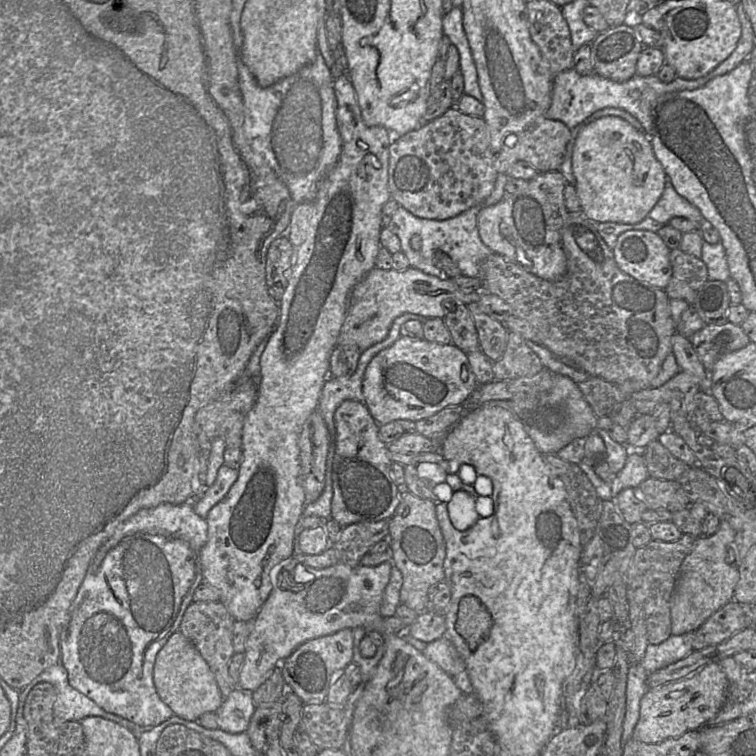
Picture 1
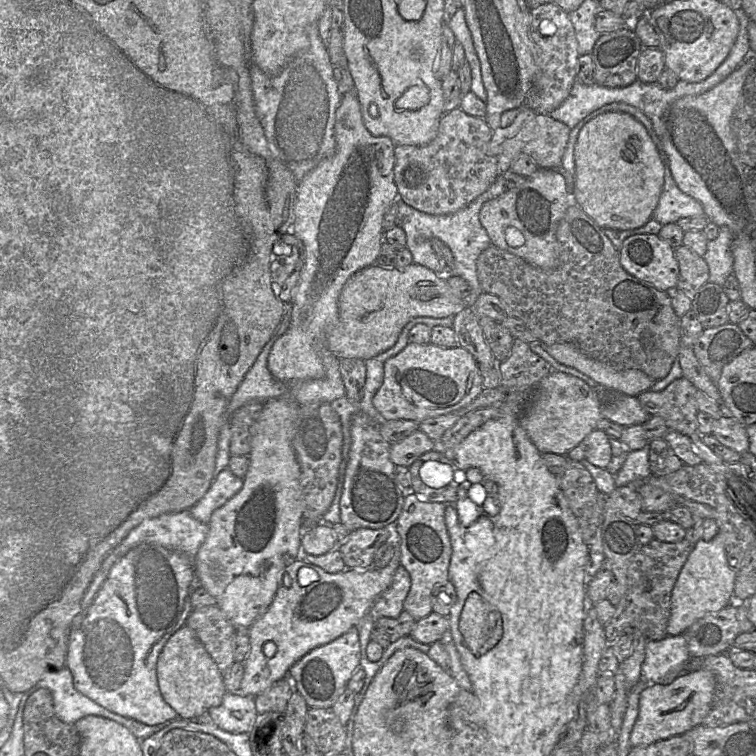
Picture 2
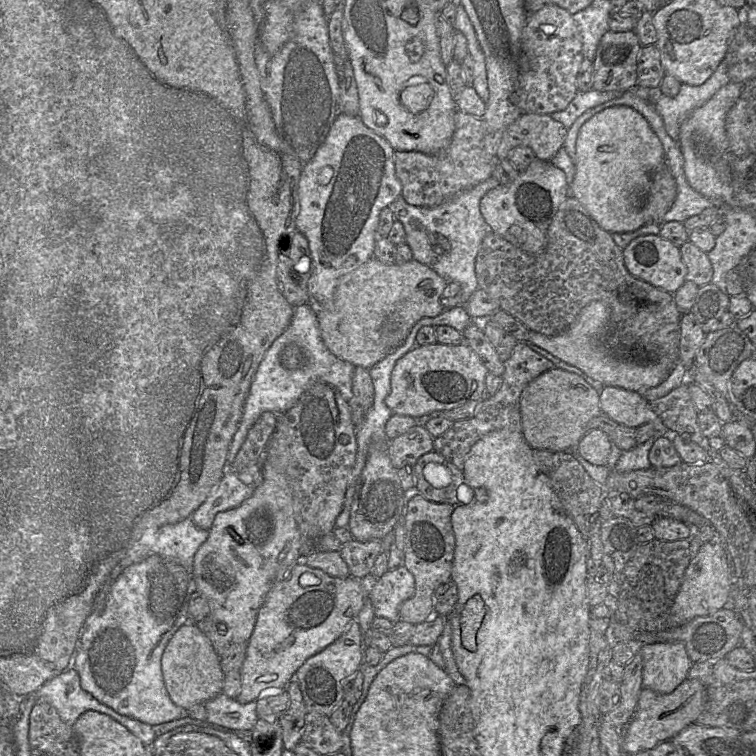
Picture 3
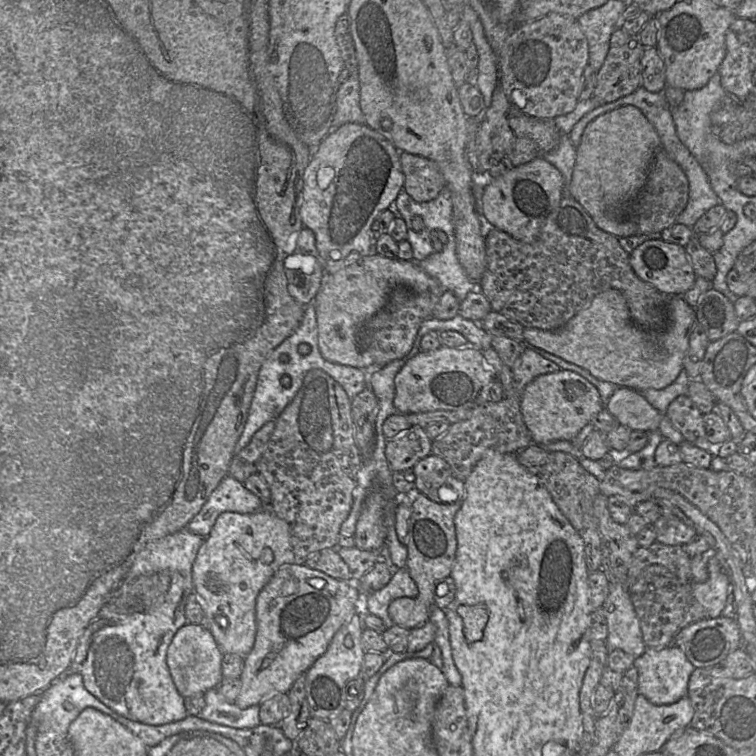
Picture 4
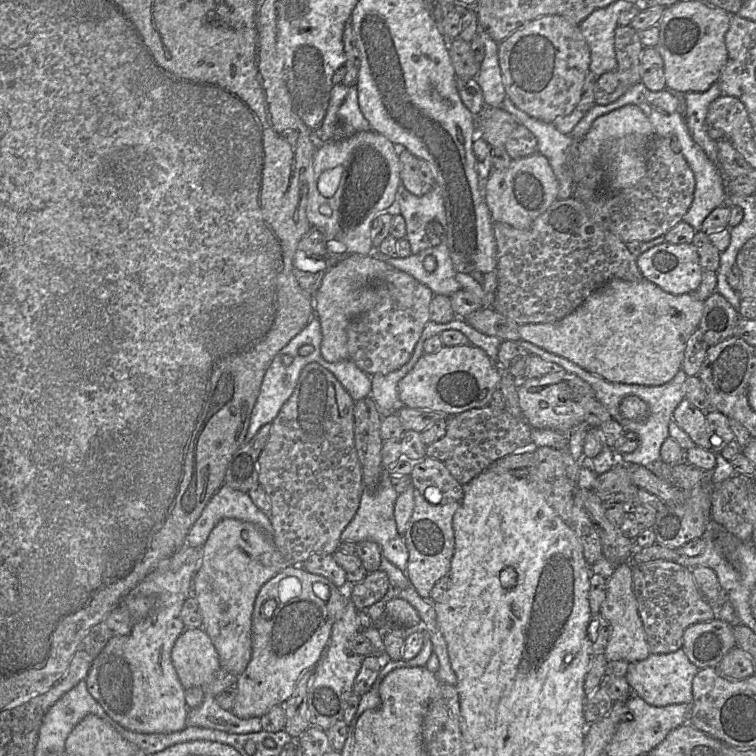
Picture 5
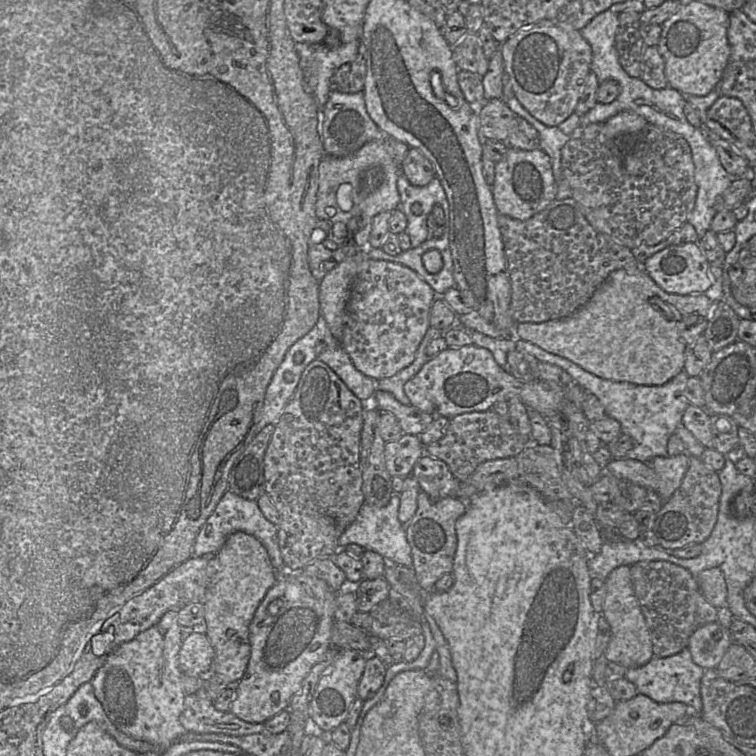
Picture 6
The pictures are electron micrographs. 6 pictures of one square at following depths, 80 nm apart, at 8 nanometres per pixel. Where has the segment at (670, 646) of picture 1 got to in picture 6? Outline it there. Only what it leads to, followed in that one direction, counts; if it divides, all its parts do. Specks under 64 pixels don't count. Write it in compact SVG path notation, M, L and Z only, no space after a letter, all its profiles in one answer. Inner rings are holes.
M688 648L669 657L653 657L648 663L638 668L628 668L625 678L633 683L640 694L657 703L681 702L688 705L691 712L700 714L703 703L700 686L705 669L697 665Z

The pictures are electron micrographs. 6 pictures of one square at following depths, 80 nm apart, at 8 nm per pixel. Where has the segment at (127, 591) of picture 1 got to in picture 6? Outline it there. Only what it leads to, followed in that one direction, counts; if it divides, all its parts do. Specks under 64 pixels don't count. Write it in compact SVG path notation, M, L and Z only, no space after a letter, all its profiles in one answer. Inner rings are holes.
M178 610L167 611L155 625L139 633L131 641L120 645L107 657L90 681L95 697L115 727L134 739L151 743L160 752L165 751L187 733L179 720L185 700L183 674L178 661L184 630L178 624L177 614Z

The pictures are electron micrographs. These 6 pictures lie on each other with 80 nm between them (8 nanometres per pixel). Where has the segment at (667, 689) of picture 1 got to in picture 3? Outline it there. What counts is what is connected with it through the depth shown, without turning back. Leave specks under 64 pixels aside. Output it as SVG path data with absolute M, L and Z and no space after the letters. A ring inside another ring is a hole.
M686 678L670 694L659 694L648 688L642 688L637 707L631 718L625 736L622 750L628 755L652 749L660 743L671 740L687 726L694 724L704 710L706 691L703 684L696 679Z

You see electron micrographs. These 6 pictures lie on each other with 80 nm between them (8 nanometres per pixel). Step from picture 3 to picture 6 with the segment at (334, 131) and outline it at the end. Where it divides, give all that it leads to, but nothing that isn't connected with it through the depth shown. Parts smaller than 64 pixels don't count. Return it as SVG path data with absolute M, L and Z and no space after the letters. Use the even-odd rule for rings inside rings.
M383 140L368 142L346 157L325 155L318 167L316 216L332 224L344 224L354 243L361 249L367 249L373 218L382 212L392 213L400 207L397 189L400 174L400 167L388 153Z

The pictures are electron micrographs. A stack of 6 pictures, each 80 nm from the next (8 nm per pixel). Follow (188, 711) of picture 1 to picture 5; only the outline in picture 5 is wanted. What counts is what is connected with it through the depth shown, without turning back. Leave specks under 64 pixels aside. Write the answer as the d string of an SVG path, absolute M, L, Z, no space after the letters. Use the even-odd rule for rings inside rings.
M186 628L179 635L171 661L184 689L205 688L221 668L219 655L202 628Z

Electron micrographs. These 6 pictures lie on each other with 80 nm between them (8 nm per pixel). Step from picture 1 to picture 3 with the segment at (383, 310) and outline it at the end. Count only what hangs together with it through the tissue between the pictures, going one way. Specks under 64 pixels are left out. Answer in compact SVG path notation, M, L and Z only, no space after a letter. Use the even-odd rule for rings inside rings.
M373 257L342 276L332 297L316 307L324 344L336 357L369 370L394 350L388 346L384 336L386 325L394 319L401 328L400 334L406 337L420 319L440 315L445 310L441 299L446 285L447 281L430 266L413 259L406 263L385 264Z

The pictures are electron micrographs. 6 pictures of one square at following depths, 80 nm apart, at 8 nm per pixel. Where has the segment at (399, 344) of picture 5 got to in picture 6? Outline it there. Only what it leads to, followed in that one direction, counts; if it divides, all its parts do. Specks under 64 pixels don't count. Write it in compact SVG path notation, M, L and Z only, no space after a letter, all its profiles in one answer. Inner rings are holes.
M365 259L353 282L343 324L342 345L355 367L378 381L390 378L409 366L430 328L430 311L437 297L433 289L412 269L389 261Z

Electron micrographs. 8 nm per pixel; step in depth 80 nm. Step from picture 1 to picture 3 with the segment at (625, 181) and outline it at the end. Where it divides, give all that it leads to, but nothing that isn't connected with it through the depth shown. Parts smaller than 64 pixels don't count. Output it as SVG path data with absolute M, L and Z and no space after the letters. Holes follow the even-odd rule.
M628 106L604 109L587 120L580 128L575 151L575 174L570 196L577 199L598 225L609 233L633 232L646 225L643 205L653 177L665 164L664 149L647 120Z

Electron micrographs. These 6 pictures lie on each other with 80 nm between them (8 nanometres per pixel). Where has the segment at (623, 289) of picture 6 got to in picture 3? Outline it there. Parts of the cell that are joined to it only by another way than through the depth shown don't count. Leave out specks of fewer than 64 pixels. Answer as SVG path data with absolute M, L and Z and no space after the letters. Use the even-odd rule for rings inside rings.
M601 301L588 304L576 320L564 332L555 336L546 336L535 331L529 332L529 342L552 354L561 361L582 370L590 378L602 383L605 387L619 387L630 391L643 392L664 382L670 370L653 362L639 362L613 356L602 345L602 329L610 318L609 307Z

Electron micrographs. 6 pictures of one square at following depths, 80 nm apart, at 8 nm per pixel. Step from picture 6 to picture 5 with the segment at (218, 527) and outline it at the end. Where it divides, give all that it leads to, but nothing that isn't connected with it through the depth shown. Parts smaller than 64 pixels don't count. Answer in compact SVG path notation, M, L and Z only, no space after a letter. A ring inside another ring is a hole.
M223 484L189 530L186 544L201 548L213 528L221 520L228 518L250 522L273 538L273 526L269 516L254 504L249 494Z

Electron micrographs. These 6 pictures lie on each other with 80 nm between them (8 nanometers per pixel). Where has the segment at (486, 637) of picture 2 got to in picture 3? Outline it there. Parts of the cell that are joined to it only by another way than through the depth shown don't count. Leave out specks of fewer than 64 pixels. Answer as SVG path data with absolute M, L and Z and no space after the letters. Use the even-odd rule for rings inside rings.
M480 595L472 596L460 610L460 632L463 646L470 652L477 650L477 632L486 615L487 607Z

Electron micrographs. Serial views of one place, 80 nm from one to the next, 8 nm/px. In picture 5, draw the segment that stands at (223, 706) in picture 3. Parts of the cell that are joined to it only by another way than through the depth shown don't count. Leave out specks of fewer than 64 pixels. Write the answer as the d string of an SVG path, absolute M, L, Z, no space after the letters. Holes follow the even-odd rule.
M204 688L201 705L187 712L186 726L209 728L234 734L255 733L262 730L261 718L240 719L230 710L222 709L216 697Z

